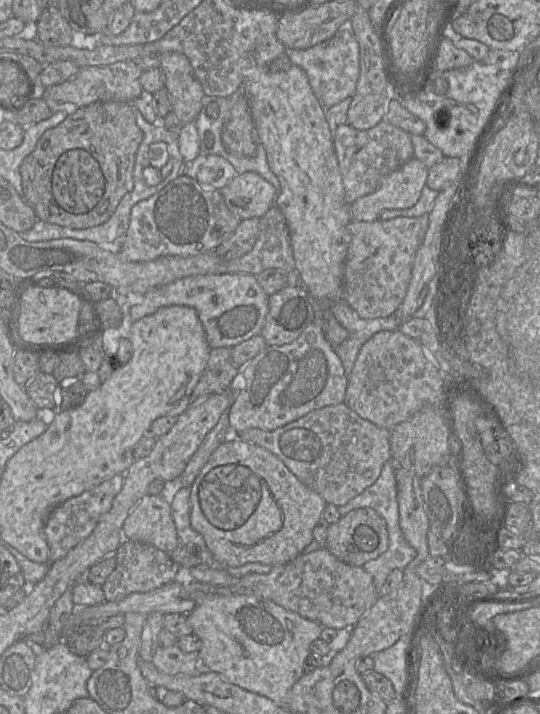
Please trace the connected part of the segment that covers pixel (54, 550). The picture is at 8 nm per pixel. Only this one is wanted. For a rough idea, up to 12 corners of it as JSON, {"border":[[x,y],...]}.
{"border":[[117,474],[66,500],[44,526],[50,563],[93,532],[122,489]]}

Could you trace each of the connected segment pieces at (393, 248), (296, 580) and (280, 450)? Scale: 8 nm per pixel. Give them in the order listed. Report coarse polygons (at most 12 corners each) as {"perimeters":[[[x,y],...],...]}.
{"perimeters":[[[420,218],[351,220],[342,299],[363,319],[405,298]],[[325,547],[267,574],[247,595],[322,627],[354,626],[379,597],[363,566]],[[344,402],[232,437],[271,451],[327,504],[391,459],[390,430]]]}

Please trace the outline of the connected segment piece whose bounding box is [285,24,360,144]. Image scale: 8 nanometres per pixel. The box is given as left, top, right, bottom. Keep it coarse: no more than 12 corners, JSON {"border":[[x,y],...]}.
{"border":[[350,24],[285,55],[308,77],[333,137],[360,74]]}

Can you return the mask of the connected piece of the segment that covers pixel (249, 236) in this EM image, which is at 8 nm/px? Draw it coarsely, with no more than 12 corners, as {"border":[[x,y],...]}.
{"border":[[260,218],[241,220],[213,251],[225,260],[244,256],[256,243]]}

